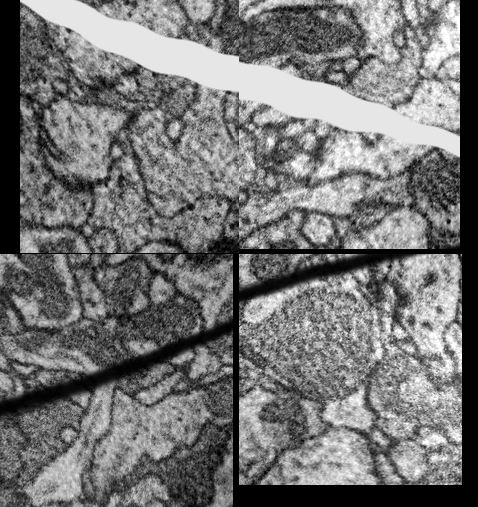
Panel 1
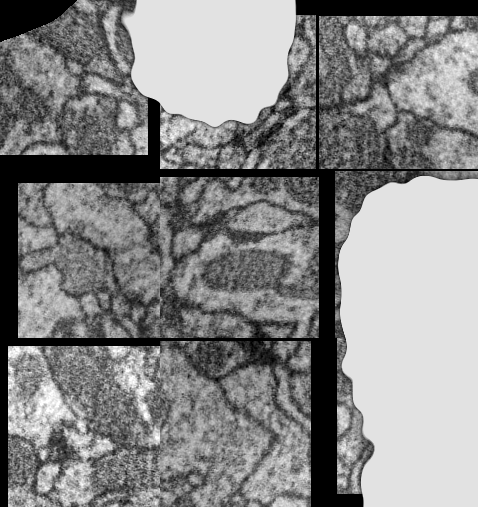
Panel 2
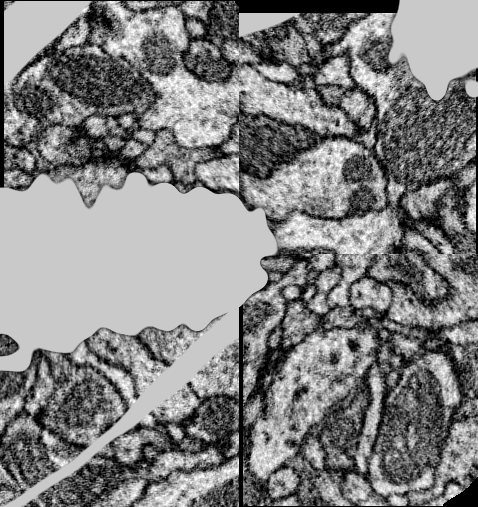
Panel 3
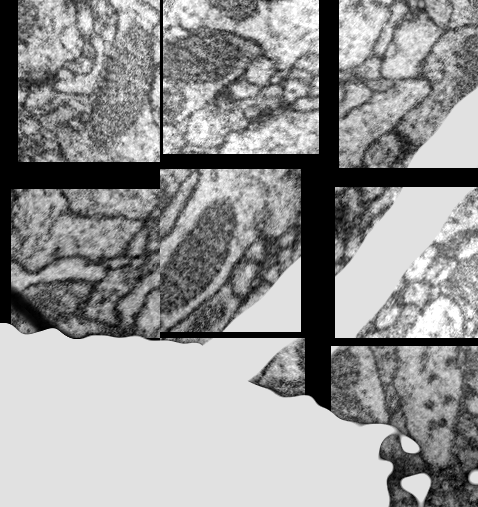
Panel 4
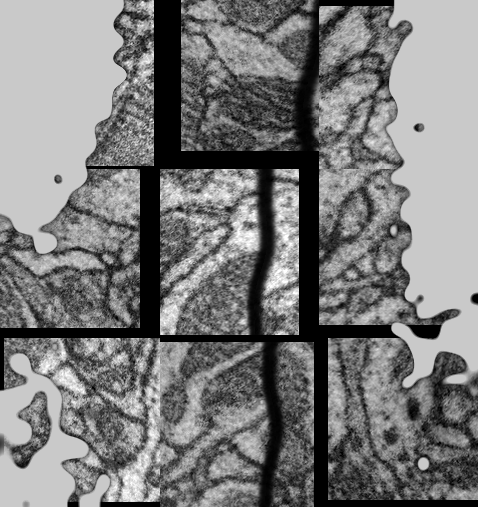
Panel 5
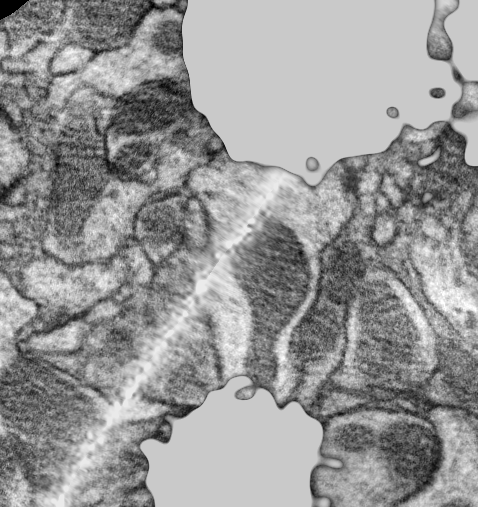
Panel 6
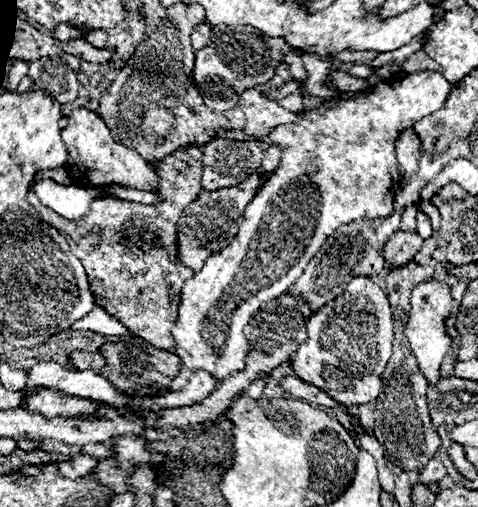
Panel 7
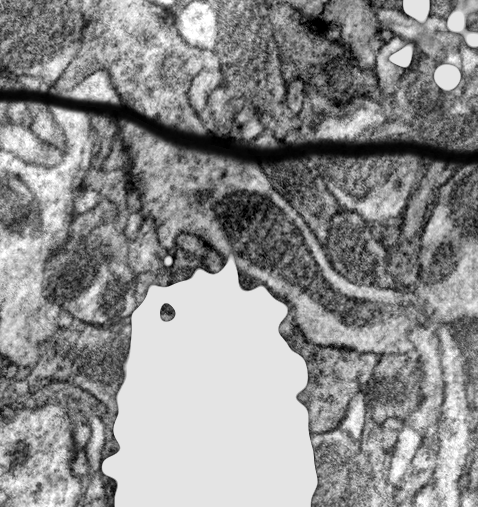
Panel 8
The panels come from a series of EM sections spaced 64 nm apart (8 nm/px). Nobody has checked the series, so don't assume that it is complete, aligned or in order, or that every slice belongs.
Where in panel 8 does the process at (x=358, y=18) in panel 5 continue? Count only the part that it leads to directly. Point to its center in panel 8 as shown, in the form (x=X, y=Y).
(x=24, y=141)

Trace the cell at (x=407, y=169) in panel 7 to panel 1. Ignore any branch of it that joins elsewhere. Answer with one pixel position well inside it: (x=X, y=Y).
(x=453, y=184)

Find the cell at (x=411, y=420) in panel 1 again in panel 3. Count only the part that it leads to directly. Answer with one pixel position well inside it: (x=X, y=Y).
(x=436, y=202)

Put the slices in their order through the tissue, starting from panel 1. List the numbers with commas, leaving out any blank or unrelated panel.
1, 2, 3, 4, 5, 6, 7, 8

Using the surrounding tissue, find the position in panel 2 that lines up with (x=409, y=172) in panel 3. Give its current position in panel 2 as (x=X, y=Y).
(x=359, y=131)

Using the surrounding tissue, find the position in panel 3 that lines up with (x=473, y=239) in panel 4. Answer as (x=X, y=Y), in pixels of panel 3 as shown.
(x=419, y=320)

